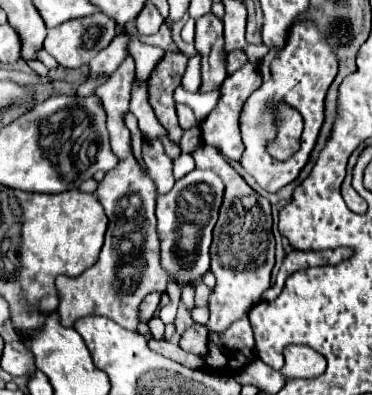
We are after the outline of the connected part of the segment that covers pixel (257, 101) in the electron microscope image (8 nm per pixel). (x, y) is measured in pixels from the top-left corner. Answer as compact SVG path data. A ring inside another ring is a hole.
M295 21L295 25L289 31L287 45L279 51L269 51L259 61L259 75L263 77L263 85L243 104L239 126L245 146L241 165L249 175L255 177L255 181L265 191L269 191L269 193L279 191L281 187L291 183L299 175L299 171L303 169L301 165L307 163L309 153L315 147L317 133L319 133L321 123L323 123L325 93L327 93L331 81L335 79L335 73L337 73L335 55L331 53L331 47L323 41L317 27L309 21ZM277 101L285 101L291 107L295 107L303 115L303 121L305 121L305 129L301 135L301 149L293 157L289 157L287 161L277 161L271 155L267 155L267 144L277 135L275 119L271 113Z

